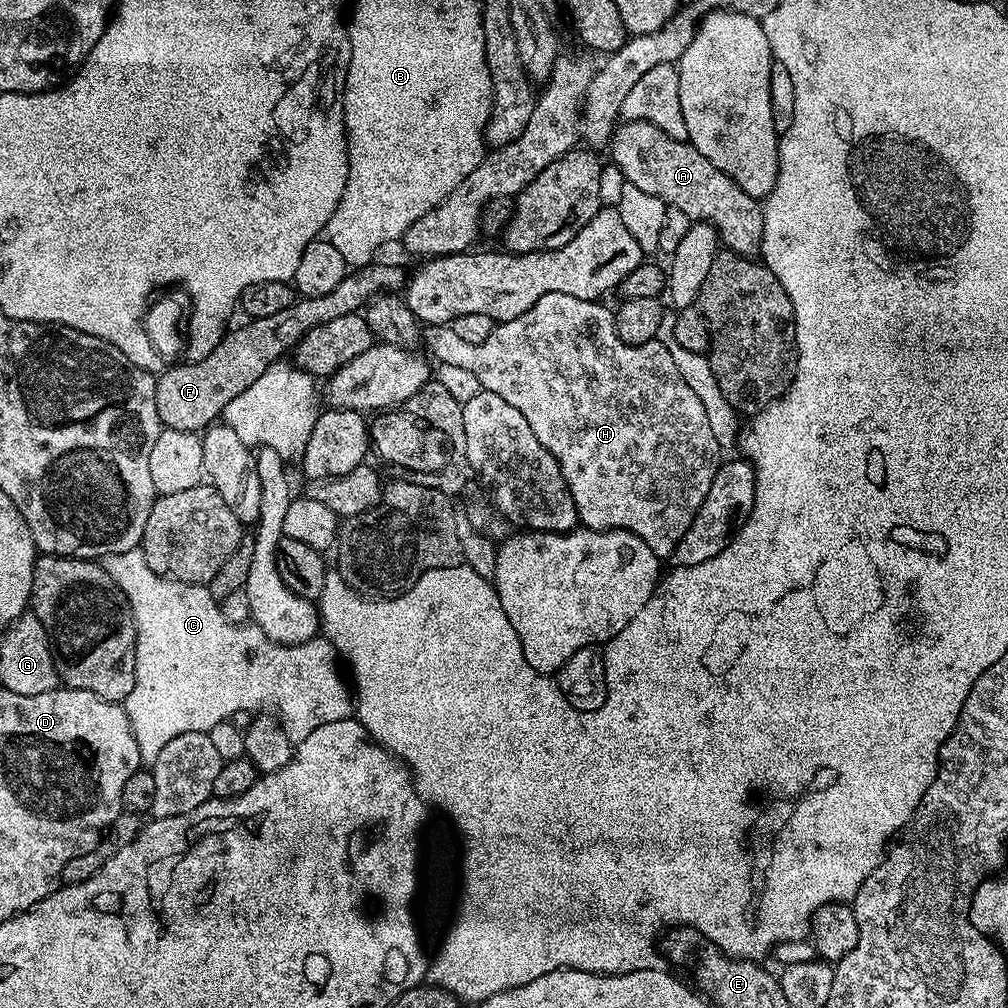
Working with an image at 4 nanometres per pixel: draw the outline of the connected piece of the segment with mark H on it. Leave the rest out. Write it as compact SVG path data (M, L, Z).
M542 294L542 298L538 298L538 302L530 306L530 310L518 314L518 318L497 323L490 338L486 338L486 342L481 344L458 338L458 334L454 334L452 327L447 324L425 327L422 340L423 343L428 343L433 361L471 370L478 377L483 391L498 394L498 398L510 402L514 410L522 413L530 430L534 430L534 438L538 438L538 442L542 442L542 446L546 446L546 450L554 454L566 478L566 486L574 498L576 515L583 527L593 528L595 532L609 532L615 528L633 532L638 534L638 538L642 538L642 542L646 542L646 546L650 546L650 550L654 550L656 556L671 557L674 546L682 542L682 534L690 530L690 522L694 522L702 502L706 502L706 494L710 494L710 482L714 482L714 474L722 463L722 450L718 446L718 438L714 438L710 431L710 421L706 418L706 410L702 407L698 394L694 394L694 390L690 390L689 384L682 379L682 374L678 374L678 366L674 366L674 358L670 358L670 350L666 345L661 344L659 339L645 344L624 344L616 333L613 309L608 309L604 302L574 298L574 294Z

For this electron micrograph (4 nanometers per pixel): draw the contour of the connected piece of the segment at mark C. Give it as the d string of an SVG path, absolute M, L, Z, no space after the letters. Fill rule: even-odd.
M132 548L129 552L123 552L122 554L103 557L102 563L106 574L110 574L110 578L114 578L114 582L118 586L118 590L122 590L122 594L130 606L132 617L136 623L136 677L134 678L134 690L130 690L128 697L122 701L122 707L130 718L134 742L138 742L138 754L140 755L141 765L152 765L158 758L162 746L166 746L166 742L170 742L170 738L178 738L178 734L190 734L191 732L209 733L214 726L217 726L223 720L231 720L232 715L237 713L238 710L246 710L255 714L261 710L271 710L278 717L280 727L283 728L288 739L293 742L306 739L310 734L314 734L314 730L318 730L318 726L326 726L326 722L347 720L353 715L354 696L350 691L350 684L346 679L345 673L343 676L340 673L339 666L336 665L338 653L330 641L323 638L315 638L301 644L276 644L252 622L231 624L229 620L224 618L221 605L211 596L207 586L203 584L184 584L180 580L159 576L154 570L150 570L150 566L139 548Z

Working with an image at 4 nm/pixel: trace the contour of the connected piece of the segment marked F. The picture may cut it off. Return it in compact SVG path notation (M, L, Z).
M380 263L349 271L330 294L293 299L286 310L278 310L278 314L270 318L249 319L241 328L225 331L218 346L214 346L206 358L165 367L168 369L156 376L156 405L161 425L183 432L203 433L223 417L226 406L230 406L246 386L254 386L271 364L283 361L287 357L284 355L287 352L289 355L314 326L360 312L377 295L399 291L407 283L407 273L398 266Z

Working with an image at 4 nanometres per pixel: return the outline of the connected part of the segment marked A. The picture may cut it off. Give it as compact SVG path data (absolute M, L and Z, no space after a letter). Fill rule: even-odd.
M624 120L612 134L611 163L619 166L625 181L652 194L664 205L682 210L693 222L716 227L721 245L740 256L755 257L764 241L764 209L736 180L731 180L710 158L702 158L693 144L670 138L645 120Z

